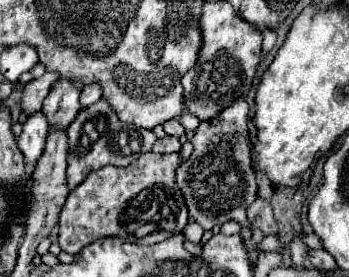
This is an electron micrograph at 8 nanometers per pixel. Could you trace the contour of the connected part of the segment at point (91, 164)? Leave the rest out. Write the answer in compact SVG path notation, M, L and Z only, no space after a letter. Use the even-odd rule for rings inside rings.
M100 98L96 104L78 112L76 120L68 126L66 134L70 144L68 148L68 186L70 188L76 188L92 170L100 170L108 164L112 166L132 164L142 154L150 152L156 142L156 136L152 134L152 130L122 124L106 98Z

